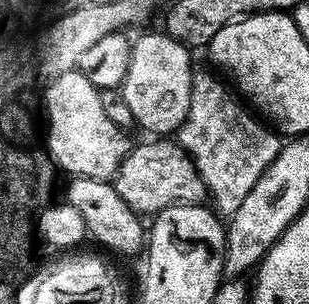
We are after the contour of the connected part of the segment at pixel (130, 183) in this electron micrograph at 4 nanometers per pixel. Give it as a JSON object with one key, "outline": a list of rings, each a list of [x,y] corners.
{"outline":[[[176,140],[149,141],[153,142],[146,146],[136,145],[121,162],[115,175],[119,196],[123,196],[129,207],[142,216],[156,216],[172,206],[196,203],[199,175],[193,157]]]}

